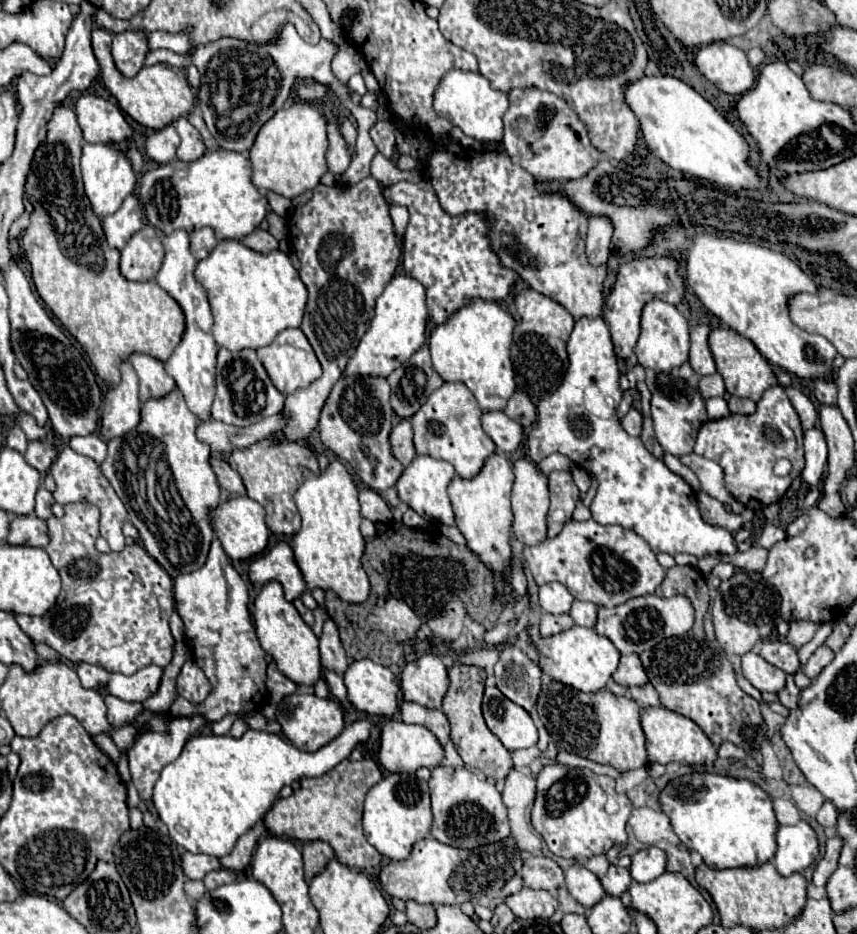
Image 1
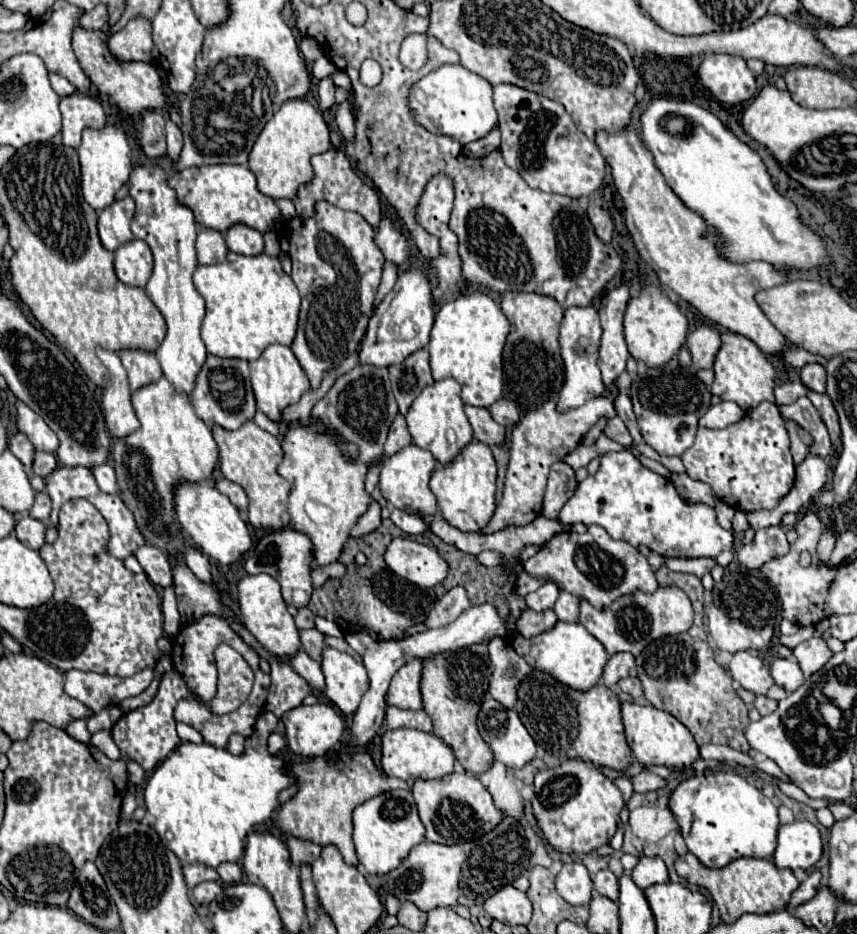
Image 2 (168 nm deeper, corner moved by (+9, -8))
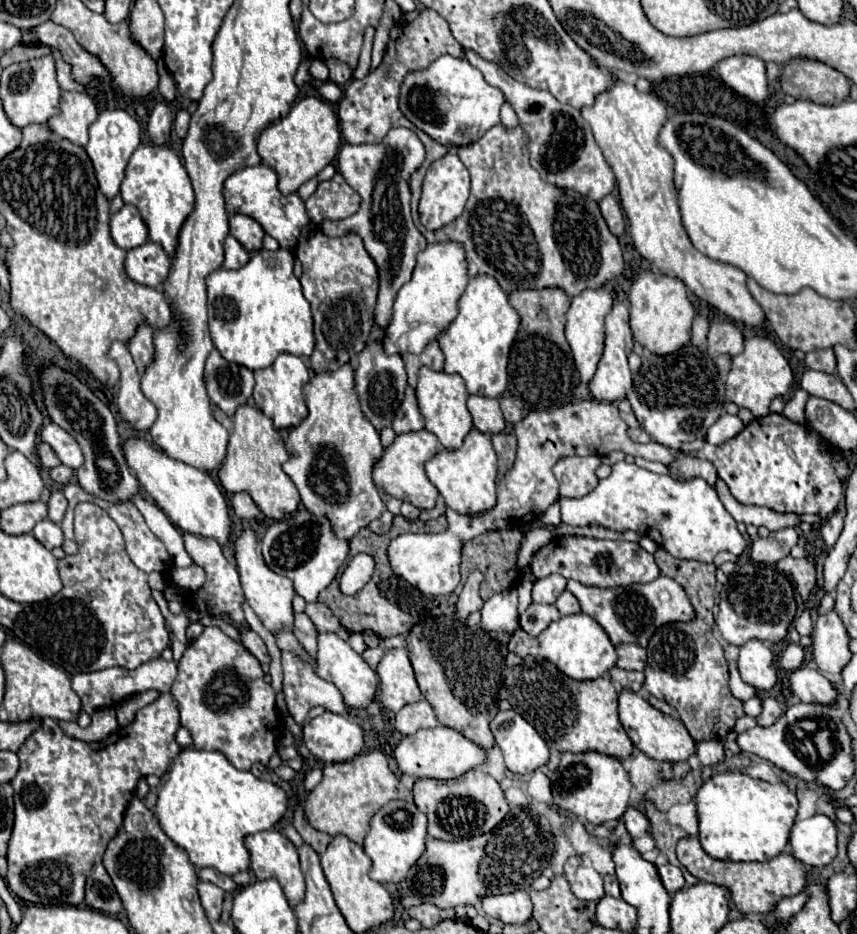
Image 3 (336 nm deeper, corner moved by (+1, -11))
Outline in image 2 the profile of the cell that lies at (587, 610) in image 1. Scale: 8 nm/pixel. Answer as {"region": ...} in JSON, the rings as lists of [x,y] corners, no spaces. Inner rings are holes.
{"region":[[[561,591],[561,595],[559,595],[553,611],[555,611],[555,615],[561,621],[565,621],[565,623],[577,623],[577,619],[579,619],[579,599],[575,595],[571,595],[571,593]]]}

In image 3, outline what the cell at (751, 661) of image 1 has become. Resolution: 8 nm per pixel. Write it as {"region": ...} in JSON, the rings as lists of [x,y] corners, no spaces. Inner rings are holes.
{"region":[[[753,638],[749,642],[745,642],[739,648],[739,660],[737,660],[741,678],[755,686],[757,690],[771,690],[777,682],[777,670],[773,664],[773,652],[771,648]]]}

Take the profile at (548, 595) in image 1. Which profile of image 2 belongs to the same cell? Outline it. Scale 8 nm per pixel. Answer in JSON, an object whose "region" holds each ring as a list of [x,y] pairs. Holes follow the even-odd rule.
{"region":[[[545,583],[535,593],[529,593],[525,597],[525,603],[533,611],[545,611],[545,609],[553,609],[557,597],[559,597],[557,585],[555,583]]]}

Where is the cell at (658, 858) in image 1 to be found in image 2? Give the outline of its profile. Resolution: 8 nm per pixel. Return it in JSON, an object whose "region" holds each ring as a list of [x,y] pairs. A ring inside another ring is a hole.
{"region":[[[641,857],[639,863],[631,871],[631,879],[639,889],[647,889],[655,883],[665,883],[667,877],[667,867],[663,859],[659,857]]]}

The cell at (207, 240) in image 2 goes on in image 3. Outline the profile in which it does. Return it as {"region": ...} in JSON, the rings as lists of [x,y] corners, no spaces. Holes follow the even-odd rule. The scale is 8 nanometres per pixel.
{"region":[[[229,236],[225,240],[225,262],[223,262],[223,268],[237,270],[237,268],[241,268],[241,264],[247,264],[255,254],[257,254],[255,250],[243,248],[233,236]]]}

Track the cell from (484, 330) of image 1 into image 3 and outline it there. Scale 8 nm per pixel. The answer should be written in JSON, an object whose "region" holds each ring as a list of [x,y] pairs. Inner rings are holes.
{"region":[[[475,276],[459,298],[459,314],[437,338],[445,354],[445,372],[459,374],[469,394],[499,398],[507,386],[509,350],[519,330],[517,310],[509,304],[509,296],[501,290],[493,276]]]}

